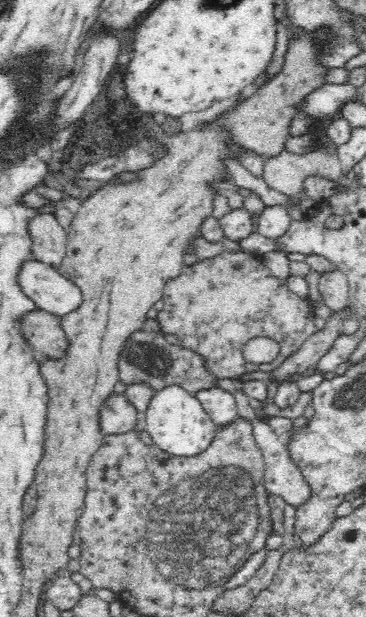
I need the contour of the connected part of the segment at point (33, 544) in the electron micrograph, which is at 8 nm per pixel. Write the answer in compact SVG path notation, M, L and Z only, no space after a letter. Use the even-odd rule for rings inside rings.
M327 24L319 26L316 30L306 30L305 28L301 28L299 33L295 33L295 31L293 31L293 33L289 35L289 49L287 49L287 53L285 53L285 61L283 61L281 71L279 71L277 75L273 75L271 79L267 79L267 81L265 81L265 83L263 83L263 85L261 85L261 87L259 87L253 95L245 97L243 101L239 101L239 103L237 103L237 105L233 105L231 109L227 109L227 111L219 114L219 117L217 117L215 121L203 122L202 124L199 124L199 126L195 127L195 129L191 129L191 131L181 130L179 133L175 133L175 135L167 137L165 141L158 142L160 149L163 149L163 155L161 155L161 157L156 157L155 161L153 161L151 165L147 165L143 169L131 171L131 173L133 173L133 177L135 177L133 181L119 181L119 179L115 179L115 181L107 180L106 182L103 182L100 189L97 189L97 191L95 191L92 195L89 195L87 199L83 199L83 201L80 202L79 210L74 214L73 223L68 225L69 229L65 230L66 252L64 253L61 263L57 265L57 268L66 278L69 278L69 280L77 281L77 285L81 287L81 291L83 291L83 297L85 297L85 299L83 299L81 305L79 305L75 311L72 311L59 319L61 322L61 328L65 331L69 343L66 357L59 361L47 361L47 363L43 363L43 360L41 360L40 373L41 376L43 376L44 382L47 383L47 389L49 389L47 431L45 431L45 449L43 450L37 467L35 467L35 481L33 481L33 485L35 485L35 489L37 491L37 505L34 507L35 511L30 513L27 516L27 519L23 521L23 529L21 530L20 535L21 538L17 542L17 551L19 551L21 555L16 555L16 557L19 559L20 567L23 567L23 569L39 569L39 567L43 567L45 563L51 563L51 565L69 563L70 557L67 555L67 549L69 549L69 547L71 547L71 543L73 543L73 536L77 535L77 521L85 509L85 473L87 467L89 467L90 457L97 451L97 449L100 448L100 445L102 444L102 437L104 436L100 426L100 408L101 405L107 401L107 397L109 397L111 393L114 393L114 385L119 380L118 362L123 345L127 342L127 339L131 337L131 334L143 328L143 324L147 320L147 311L149 311L149 309L151 309L157 301L162 299L165 282L168 279L177 277L179 272L185 269L185 265L183 263L185 249L191 247L191 245L193 245L193 241L195 241L197 237L202 236L201 225L204 225L204 222L209 217L212 217L213 203L215 203L215 195L217 195L217 189L215 189L213 185L215 185L215 183L219 183L219 181L227 181L227 179L230 179L231 181L231 174L227 175L227 173L229 173L229 167L225 165L225 161L227 161L227 159L233 159L233 161L243 159L243 156L235 154L235 150L231 147L234 145L234 147L242 149L244 152L241 152L240 155L245 155L245 153L254 153L255 155L266 159L277 157L277 155L286 150L287 140L292 137L291 133L289 133L289 131L291 131L291 121L293 121L295 117L307 116L307 106L305 106L307 97L309 97L313 91L317 91L317 89L321 89L323 85L328 84L328 74L331 67L325 64L323 59L325 58L325 53L328 53L328 41L332 40L332 38L338 34L340 33L337 33L337 30L333 28L333 26L329 26ZM63 555L67 557L67 561L63 561L63 559L61 559Z

